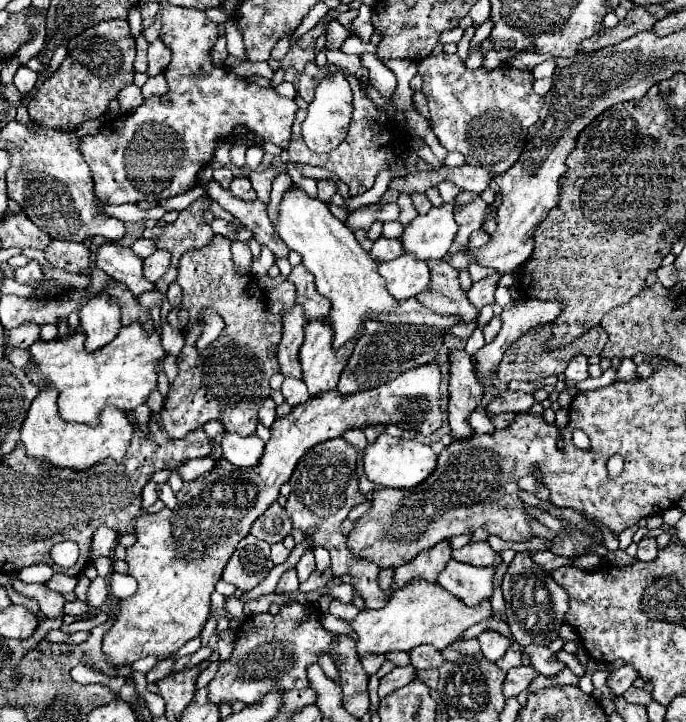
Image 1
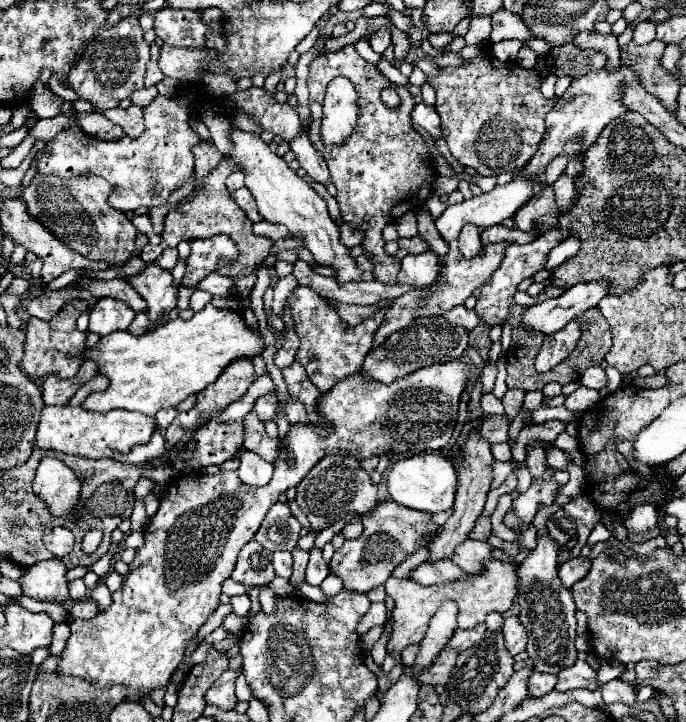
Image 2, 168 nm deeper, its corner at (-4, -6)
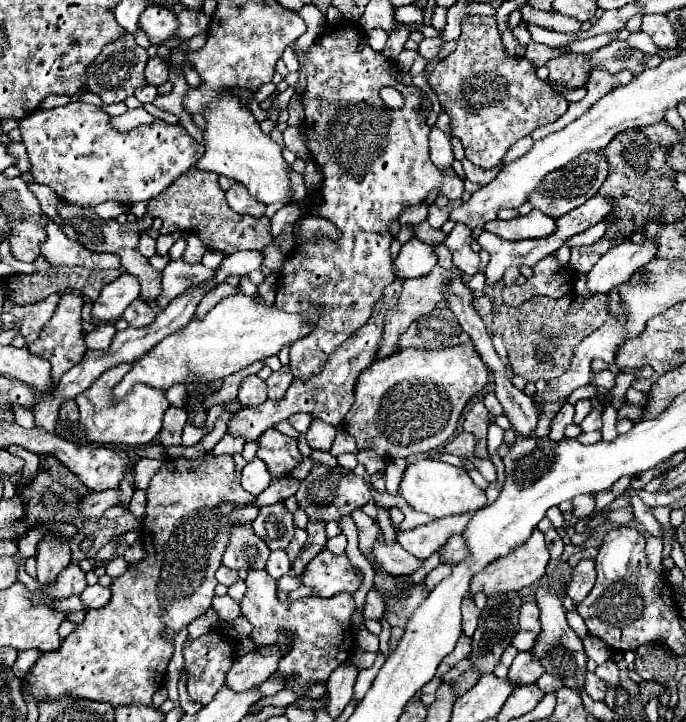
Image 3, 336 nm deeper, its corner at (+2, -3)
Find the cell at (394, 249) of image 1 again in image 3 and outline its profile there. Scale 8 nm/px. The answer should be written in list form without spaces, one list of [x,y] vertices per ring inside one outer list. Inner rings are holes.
[[[424,221],[424,223],[420,223],[420,225],[416,225],[414,227],[414,237],[418,237],[418,239],[422,239],[424,243],[442,243],[444,239],[446,239],[446,233],[442,231],[442,229],[432,229],[430,225],[428,225],[428,221]]]

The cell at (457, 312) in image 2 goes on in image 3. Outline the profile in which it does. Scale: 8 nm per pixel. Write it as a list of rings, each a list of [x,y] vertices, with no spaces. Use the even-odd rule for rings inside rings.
[[[482,295],[482,297],[476,297],[474,307],[480,311],[480,317],[486,317],[486,315],[490,315],[494,311],[494,301],[490,297]]]

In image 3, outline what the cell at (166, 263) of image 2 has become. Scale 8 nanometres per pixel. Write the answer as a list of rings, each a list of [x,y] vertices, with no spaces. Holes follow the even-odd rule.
[[[174,231],[174,233],[170,233],[170,235],[160,235],[158,239],[156,239],[156,249],[158,249],[158,255],[168,255],[168,249],[174,245],[174,241],[176,239],[180,239],[182,237],[182,231]]]

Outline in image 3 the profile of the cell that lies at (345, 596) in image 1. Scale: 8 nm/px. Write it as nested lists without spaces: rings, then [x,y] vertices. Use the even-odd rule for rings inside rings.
[[[290,573],[290,575],[284,575],[282,579],[278,579],[276,585],[278,585],[278,591],[284,591],[284,593],[290,593],[290,591],[294,591],[294,589],[300,587],[298,577],[292,575],[292,573]]]

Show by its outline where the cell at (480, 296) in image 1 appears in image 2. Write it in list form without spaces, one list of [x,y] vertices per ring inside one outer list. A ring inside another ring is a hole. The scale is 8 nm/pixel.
[[[554,226],[554,228],[550,228],[548,232],[544,232],[540,238],[534,238],[534,240],[528,242],[528,244],[512,244],[512,246],[508,246],[508,248],[506,248],[506,256],[504,256],[500,268],[492,274],[490,282],[484,284],[482,290],[480,290],[480,296],[478,296],[478,302],[476,302],[476,308],[474,308],[476,314],[480,316],[480,320],[482,320],[484,324],[488,324],[488,326],[502,324],[502,322],[506,320],[506,316],[508,316],[508,310],[510,310],[512,302],[514,302],[514,294],[516,294],[518,284],[520,284],[524,278],[530,278],[530,276],[534,276],[538,270],[542,270],[544,264],[546,264],[548,252],[550,252],[556,244],[560,244],[562,240],[566,240],[566,238],[568,238],[568,232],[566,232],[566,230],[556,230],[556,226]]]

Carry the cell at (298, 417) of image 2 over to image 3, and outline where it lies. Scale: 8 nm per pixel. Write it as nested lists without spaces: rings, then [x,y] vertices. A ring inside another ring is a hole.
[[[294,413],[292,417],[288,417],[288,423],[294,429],[298,429],[300,433],[306,433],[308,427],[310,427],[310,423],[312,423],[312,415],[310,413]]]

